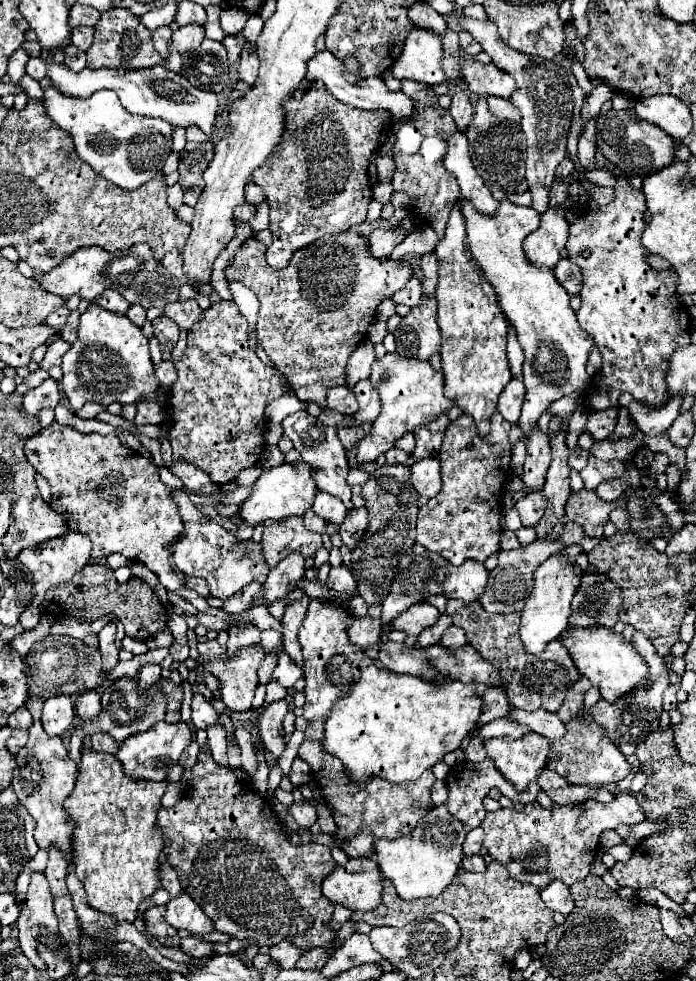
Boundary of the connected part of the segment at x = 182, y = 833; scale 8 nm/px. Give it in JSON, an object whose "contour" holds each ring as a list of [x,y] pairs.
{"contour":[[[205,748],[203,752],[199,752],[199,760],[193,768],[193,780],[189,782],[189,786],[185,788],[183,796],[187,798],[181,798],[173,808],[161,808],[159,814],[157,814],[157,826],[165,832],[167,836],[167,846],[165,846],[165,854],[167,854],[167,862],[173,866],[173,870],[177,872],[179,876],[179,882],[185,890],[185,894],[189,894],[201,908],[203,912],[213,920],[215,924],[215,930],[219,932],[225,932],[225,934],[231,934],[233,938],[249,938],[253,940],[257,946],[275,946],[283,940],[287,940],[289,944],[297,946],[297,948],[315,948],[315,946],[321,946],[321,948],[329,948],[333,942],[335,942],[335,932],[329,928],[329,922],[331,922],[331,914],[333,914],[333,904],[327,902],[327,898],[321,894],[321,882],[333,872],[333,868],[337,866],[335,860],[331,858],[331,850],[327,846],[321,846],[321,844],[301,844],[301,846],[293,846],[291,840],[289,840],[289,834],[285,832],[283,824],[279,822],[279,818],[275,814],[271,814],[271,806],[265,804],[265,798],[261,798],[257,792],[253,792],[251,788],[243,788],[243,784],[239,784],[235,780],[235,774],[231,772],[231,768],[223,768],[219,764],[215,764],[215,760],[211,758],[211,752],[209,748]]]}

